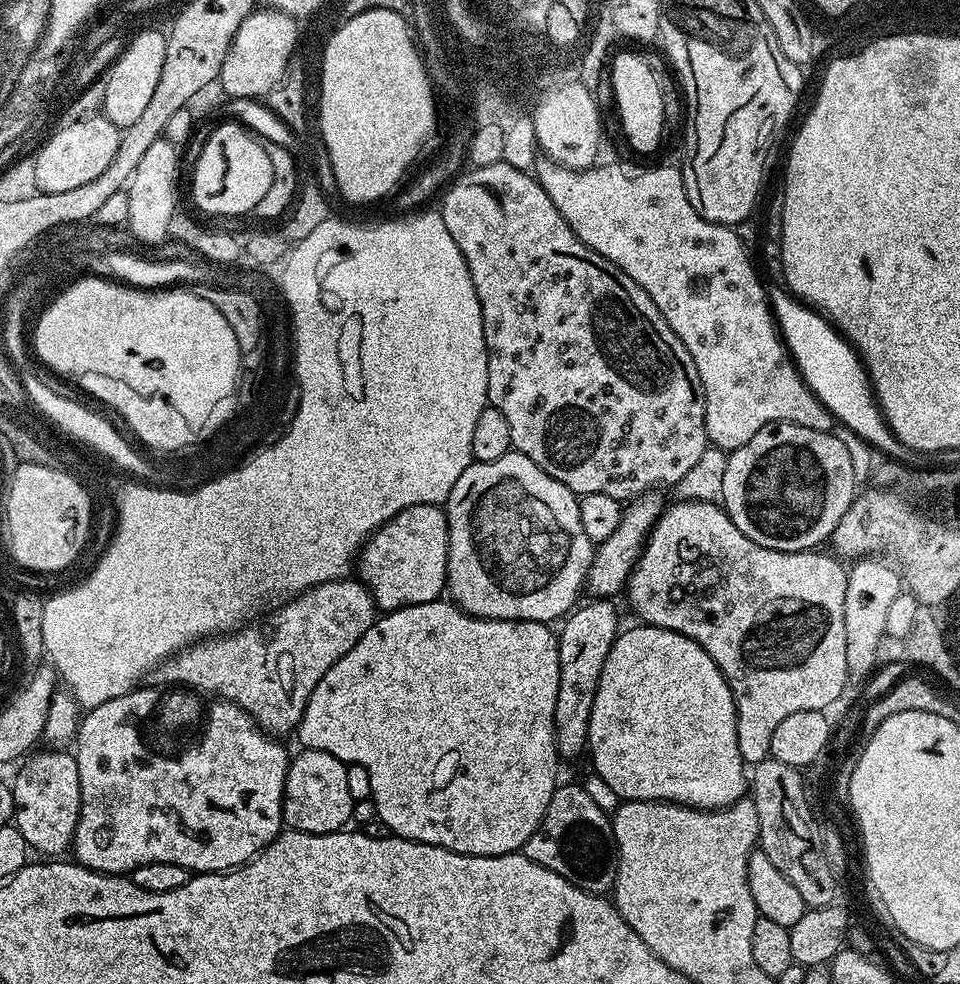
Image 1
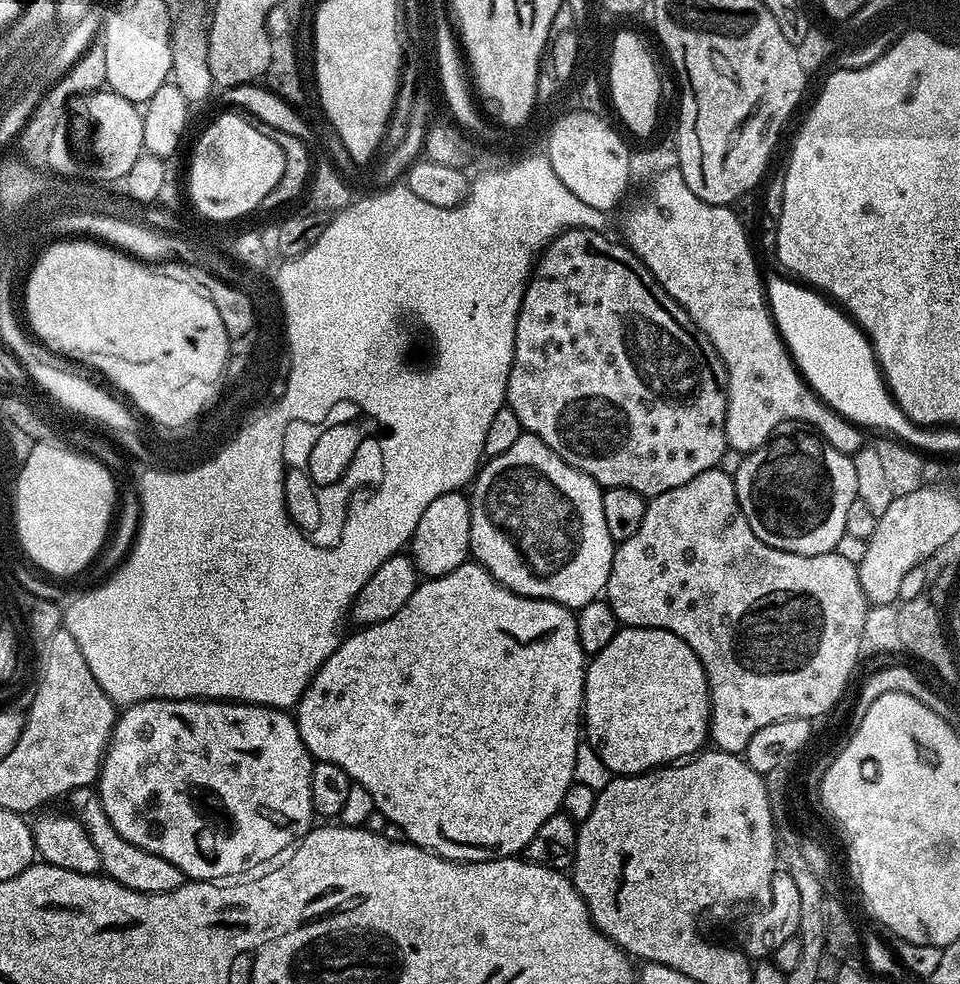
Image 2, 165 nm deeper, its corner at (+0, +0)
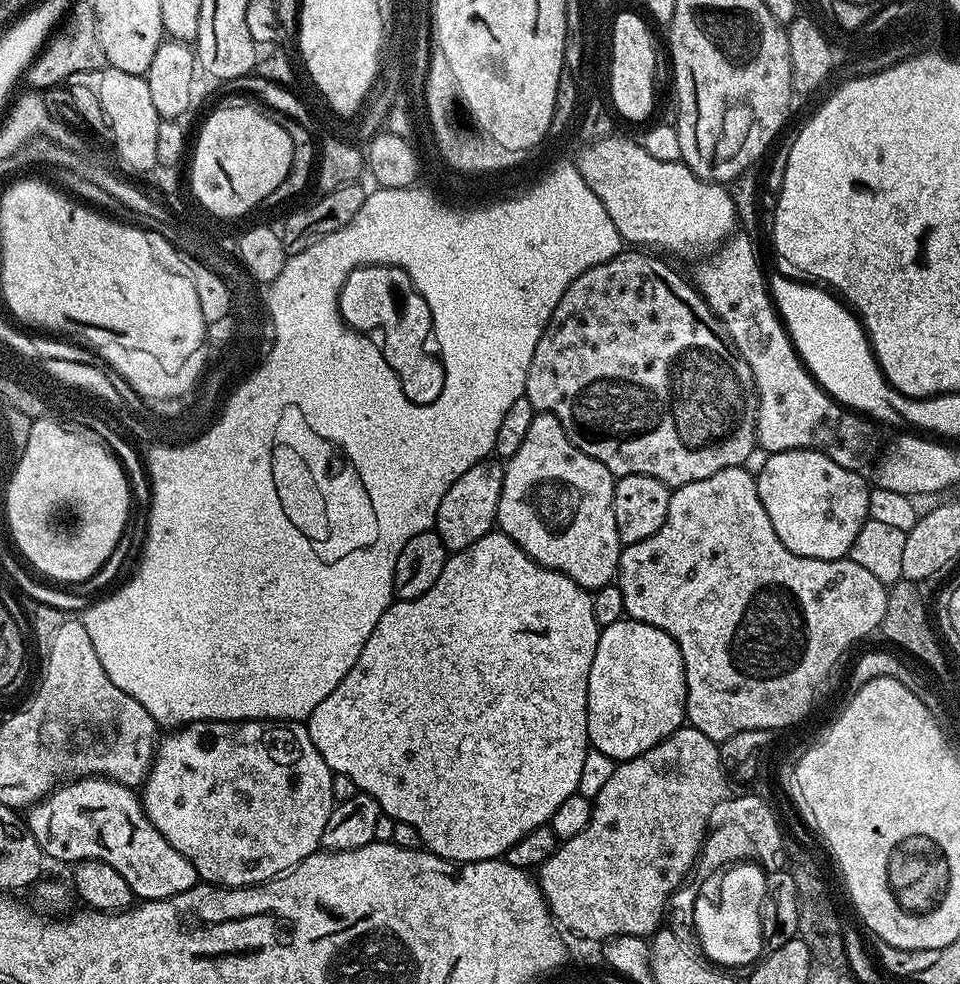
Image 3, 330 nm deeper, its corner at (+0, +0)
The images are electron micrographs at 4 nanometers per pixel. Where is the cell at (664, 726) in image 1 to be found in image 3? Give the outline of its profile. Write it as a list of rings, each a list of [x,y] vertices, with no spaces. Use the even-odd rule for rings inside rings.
[[[622,618],[600,629],[598,650],[588,679],[588,742],[591,747],[615,762],[638,758],[638,754],[646,754],[646,750],[685,727],[685,710],[686,676],[682,654],[670,634],[631,618]]]

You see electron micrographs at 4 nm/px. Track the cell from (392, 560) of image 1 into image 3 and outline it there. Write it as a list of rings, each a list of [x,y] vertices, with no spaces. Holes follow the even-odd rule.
[[[485,458],[470,466],[470,470],[466,470],[466,474],[455,480],[450,490],[446,490],[446,494],[442,494],[434,531],[442,538],[449,553],[460,552],[466,546],[478,542],[478,538],[493,531],[498,514],[498,498],[502,494],[503,477],[504,464],[492,458]]]

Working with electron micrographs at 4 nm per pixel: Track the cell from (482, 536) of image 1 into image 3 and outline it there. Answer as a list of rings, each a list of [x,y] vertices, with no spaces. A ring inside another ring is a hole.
[[[536,412],[526,438],[518,452],[506,460],[502,478],[502,494],[498,498],[496,524],[534,562],[550,570],[566,574],[583,588],[595,590],[613,583],[616,579],[616,567],[620,561],[621,543],[618,538],[618,526],[614,522],[614,477],[602,462],[582,454],[566,438],[562,422],[549,412]]]

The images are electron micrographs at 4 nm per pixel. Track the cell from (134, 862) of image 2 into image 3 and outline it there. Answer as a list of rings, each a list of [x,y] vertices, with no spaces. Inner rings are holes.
[[[108,777],[70,780],[31,805],[26,823],[45,857],[64,860],[72,856],[73,861],[106,862],[126,878],[133,897],[141,901],[170,898],[196,887],[194,866],[158,834],[144,812],[141,797],[132,792],[129,785]]]

